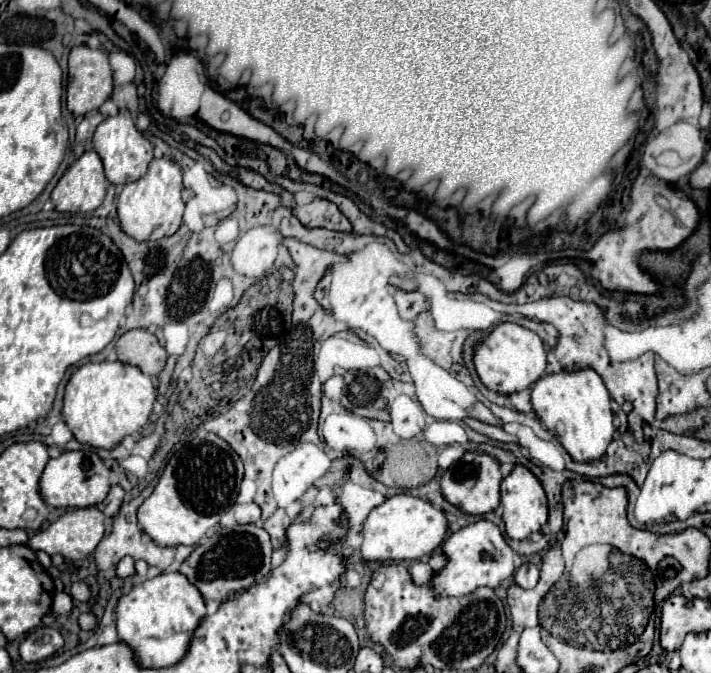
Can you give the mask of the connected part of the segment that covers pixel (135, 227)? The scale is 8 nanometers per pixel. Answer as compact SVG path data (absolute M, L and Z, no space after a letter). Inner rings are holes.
M170 157L152 159L152 163L148 165L148 173L138 181L128 183L118 195L118 219L122 231L134 237L136 241L160 239L176 233L184 213L184 201L180 193L182 169L178 167L178 163L174 163Z

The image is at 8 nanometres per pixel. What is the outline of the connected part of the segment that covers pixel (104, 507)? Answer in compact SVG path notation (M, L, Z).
M114 485L112 489L110 489L110 493L108 493L108 497L106 497L106 501L102 501L102 503L98 503L96 507L106 515L106 517L114 517L116 513L118 513L118 509L120 509L120 505L122 505L122 501L124 501L124 489L120 487L120 485Z

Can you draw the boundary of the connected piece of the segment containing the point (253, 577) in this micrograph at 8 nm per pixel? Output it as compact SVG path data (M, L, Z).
M232 525L232 527L214 527L210 533L210 539L194 547L194 553L190 559L180 567L180 573L184 573L202 593L206 601L226 601L230 593L244 591L268 577L272 565L272 543L266 529L256 525Z

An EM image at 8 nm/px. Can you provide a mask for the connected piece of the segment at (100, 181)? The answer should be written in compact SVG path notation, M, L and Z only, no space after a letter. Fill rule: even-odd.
M90 149L60 177L50 199L54 201L56 211L86 213L100 207L106 187L108 181L102 169L102 159L94 149Z

